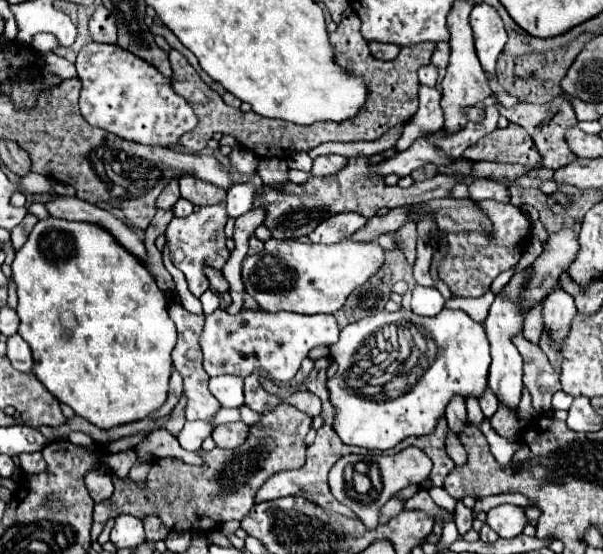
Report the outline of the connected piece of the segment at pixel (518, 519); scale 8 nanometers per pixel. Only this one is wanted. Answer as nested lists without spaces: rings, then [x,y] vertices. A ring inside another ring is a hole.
[[[498,505],[498,507],[488,511],[486,523],[501,538],[512,538],[514,535],[522,533],[522,529],[528,523],[528,519],[524,517],[522,507],[516,507],[516,505]]]

